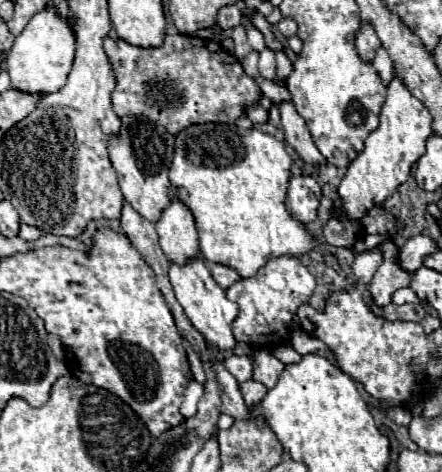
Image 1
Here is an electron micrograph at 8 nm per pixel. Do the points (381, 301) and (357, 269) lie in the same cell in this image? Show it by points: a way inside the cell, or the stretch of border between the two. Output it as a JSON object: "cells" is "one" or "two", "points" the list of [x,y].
{"cells":"two","points":[[368,284],[372,280],[374,273],[376,273],[376,271],[378,270],[378,267],[382,265],[383,253],[379,246]]}

